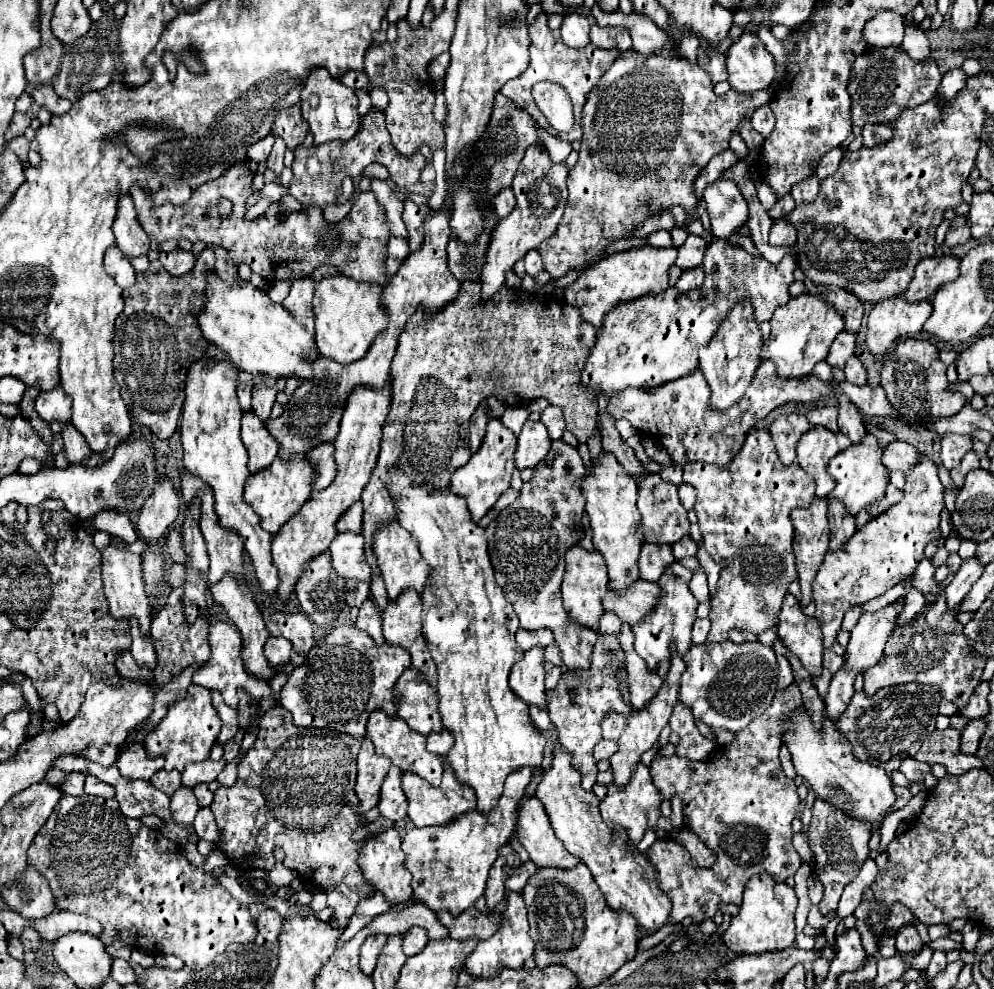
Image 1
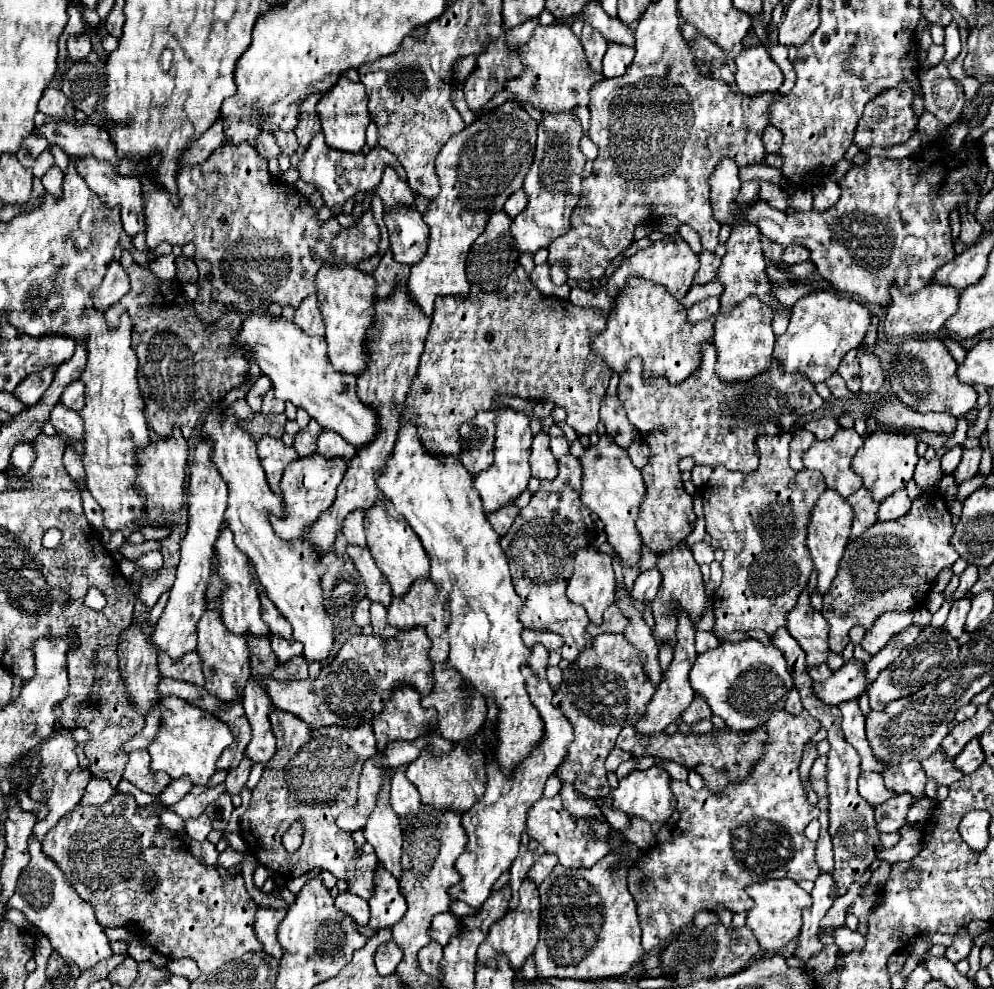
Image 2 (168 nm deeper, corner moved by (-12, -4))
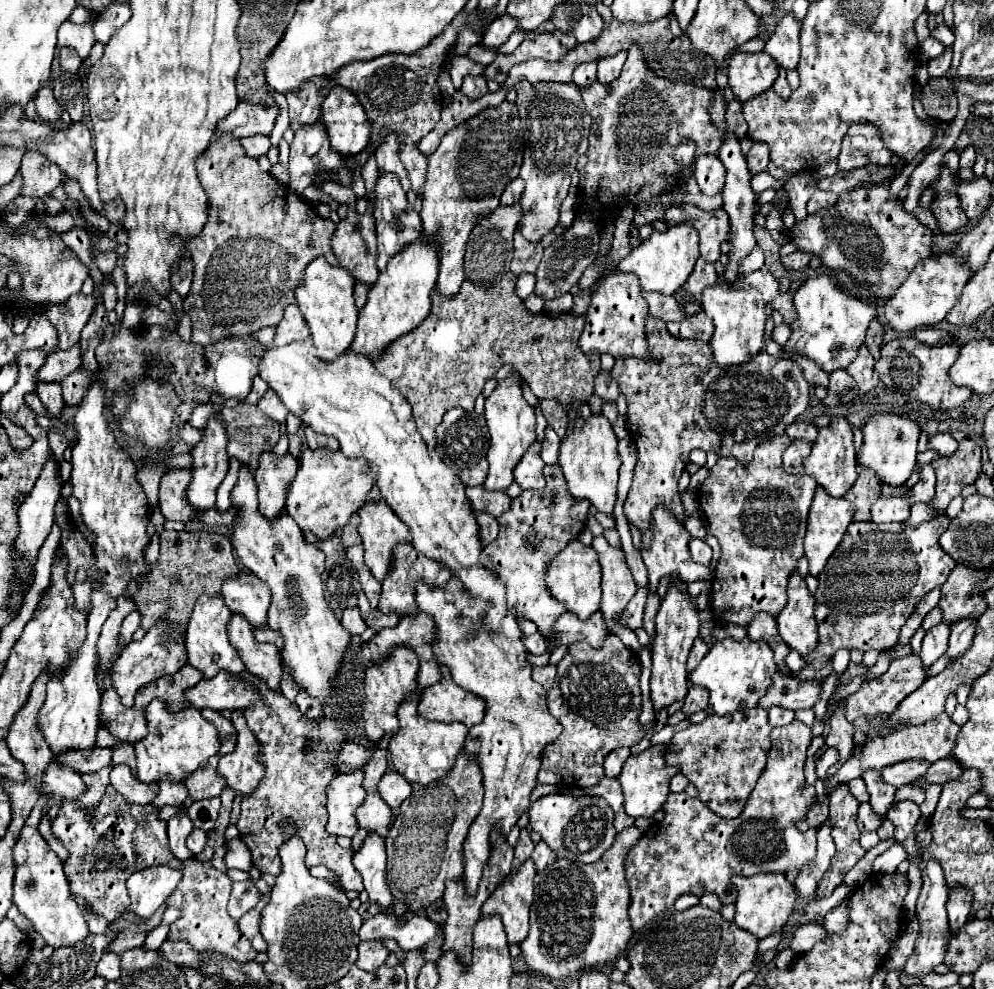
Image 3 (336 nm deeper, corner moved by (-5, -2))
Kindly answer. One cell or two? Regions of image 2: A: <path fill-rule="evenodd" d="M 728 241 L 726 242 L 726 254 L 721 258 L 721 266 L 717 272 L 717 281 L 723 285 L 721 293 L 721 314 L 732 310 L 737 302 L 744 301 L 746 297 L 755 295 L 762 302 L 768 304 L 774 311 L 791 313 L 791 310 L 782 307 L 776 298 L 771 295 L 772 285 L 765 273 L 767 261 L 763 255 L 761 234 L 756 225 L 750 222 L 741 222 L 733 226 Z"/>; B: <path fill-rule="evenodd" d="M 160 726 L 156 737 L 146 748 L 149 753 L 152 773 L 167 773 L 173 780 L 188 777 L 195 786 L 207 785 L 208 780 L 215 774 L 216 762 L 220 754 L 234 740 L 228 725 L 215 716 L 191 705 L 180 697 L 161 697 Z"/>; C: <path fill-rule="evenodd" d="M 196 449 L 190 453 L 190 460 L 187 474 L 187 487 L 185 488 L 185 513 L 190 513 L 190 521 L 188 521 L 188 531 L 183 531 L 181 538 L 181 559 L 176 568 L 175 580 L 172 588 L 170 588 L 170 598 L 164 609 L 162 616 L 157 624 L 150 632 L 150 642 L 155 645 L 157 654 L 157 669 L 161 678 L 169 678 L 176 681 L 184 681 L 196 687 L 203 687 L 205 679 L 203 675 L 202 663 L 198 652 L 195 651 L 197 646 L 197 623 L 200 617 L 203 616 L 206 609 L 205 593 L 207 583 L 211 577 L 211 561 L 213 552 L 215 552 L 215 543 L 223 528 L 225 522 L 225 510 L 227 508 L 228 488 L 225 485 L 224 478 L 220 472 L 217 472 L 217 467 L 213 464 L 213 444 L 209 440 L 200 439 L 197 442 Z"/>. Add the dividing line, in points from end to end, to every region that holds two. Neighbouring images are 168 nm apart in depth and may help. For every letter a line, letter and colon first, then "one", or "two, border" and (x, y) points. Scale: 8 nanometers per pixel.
A: one
B: one
C: two, border (194, 650), (186, 652), (177, 659), (172, 659), (165, 653), (159, 654)

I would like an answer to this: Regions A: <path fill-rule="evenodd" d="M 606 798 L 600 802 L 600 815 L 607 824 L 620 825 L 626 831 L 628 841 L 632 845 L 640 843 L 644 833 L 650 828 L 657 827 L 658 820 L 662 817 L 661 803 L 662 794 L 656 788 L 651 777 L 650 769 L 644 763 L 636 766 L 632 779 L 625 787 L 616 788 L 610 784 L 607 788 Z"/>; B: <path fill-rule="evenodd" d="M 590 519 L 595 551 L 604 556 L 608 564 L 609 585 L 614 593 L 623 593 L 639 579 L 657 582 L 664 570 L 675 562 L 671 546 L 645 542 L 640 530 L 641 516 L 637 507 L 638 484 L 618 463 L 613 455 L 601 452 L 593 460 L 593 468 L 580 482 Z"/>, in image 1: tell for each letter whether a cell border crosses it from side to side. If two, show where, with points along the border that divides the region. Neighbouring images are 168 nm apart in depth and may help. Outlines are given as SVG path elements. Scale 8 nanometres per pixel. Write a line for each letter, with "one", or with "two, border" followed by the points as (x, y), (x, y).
A: one
B: two, border (645, 542), (640, 547), (638, 556), (639, 578)

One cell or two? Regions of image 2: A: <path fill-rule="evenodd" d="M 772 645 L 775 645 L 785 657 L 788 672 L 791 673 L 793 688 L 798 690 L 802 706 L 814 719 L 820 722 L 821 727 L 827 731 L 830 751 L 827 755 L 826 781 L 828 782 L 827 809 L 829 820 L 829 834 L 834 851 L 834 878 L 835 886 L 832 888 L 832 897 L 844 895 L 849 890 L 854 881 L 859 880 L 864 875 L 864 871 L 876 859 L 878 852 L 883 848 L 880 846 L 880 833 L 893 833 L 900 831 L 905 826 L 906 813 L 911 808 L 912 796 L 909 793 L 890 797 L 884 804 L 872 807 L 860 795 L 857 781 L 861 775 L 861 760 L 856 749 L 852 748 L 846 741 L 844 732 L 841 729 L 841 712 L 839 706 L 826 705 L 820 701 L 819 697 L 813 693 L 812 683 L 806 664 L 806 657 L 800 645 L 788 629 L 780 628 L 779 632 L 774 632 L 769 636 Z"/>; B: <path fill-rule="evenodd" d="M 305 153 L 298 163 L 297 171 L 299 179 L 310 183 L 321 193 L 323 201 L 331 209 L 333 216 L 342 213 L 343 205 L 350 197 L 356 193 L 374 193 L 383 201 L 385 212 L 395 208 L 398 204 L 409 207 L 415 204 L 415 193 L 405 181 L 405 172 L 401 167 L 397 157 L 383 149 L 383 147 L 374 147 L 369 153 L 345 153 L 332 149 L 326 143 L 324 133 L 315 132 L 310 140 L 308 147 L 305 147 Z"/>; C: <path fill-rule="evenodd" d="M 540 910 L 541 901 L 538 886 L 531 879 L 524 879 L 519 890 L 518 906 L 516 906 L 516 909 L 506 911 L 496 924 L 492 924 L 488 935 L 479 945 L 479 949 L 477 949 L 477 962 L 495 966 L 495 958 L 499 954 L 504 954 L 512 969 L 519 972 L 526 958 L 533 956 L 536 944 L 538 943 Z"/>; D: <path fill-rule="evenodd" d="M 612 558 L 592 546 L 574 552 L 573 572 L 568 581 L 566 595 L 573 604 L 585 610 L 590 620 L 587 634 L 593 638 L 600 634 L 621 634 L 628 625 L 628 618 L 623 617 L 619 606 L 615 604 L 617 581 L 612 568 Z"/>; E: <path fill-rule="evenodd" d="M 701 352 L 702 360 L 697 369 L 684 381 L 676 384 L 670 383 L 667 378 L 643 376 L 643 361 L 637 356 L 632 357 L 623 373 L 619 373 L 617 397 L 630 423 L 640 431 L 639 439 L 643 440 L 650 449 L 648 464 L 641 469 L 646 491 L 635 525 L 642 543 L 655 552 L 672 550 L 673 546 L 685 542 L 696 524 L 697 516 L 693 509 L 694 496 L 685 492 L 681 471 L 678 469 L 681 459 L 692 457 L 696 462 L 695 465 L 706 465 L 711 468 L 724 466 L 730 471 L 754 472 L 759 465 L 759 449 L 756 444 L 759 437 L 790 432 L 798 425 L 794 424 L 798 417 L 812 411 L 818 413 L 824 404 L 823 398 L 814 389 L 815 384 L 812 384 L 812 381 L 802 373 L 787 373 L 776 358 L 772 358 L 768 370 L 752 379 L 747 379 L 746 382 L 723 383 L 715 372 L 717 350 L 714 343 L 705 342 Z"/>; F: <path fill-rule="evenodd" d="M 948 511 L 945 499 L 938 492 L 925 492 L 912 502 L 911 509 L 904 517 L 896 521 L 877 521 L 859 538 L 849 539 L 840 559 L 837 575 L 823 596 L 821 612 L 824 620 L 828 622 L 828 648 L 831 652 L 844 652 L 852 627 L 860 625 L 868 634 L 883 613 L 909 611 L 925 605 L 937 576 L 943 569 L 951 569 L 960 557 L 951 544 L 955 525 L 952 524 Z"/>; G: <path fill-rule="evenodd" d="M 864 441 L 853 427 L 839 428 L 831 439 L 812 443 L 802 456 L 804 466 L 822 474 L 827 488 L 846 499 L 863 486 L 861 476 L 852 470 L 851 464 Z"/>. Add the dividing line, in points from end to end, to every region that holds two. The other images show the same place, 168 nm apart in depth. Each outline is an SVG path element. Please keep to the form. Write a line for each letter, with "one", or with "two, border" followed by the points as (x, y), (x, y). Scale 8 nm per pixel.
A: two, border (875, 808), (875, 827), (880, 832)
B: two, border (404, 179), (388, 165), (383, 170), (374, 192)
C: one
D: two, border (614, 604), (611, 604), (602, 614), (602, 621), (599, 624), (590, 624)
E: one
F: one
G: one

